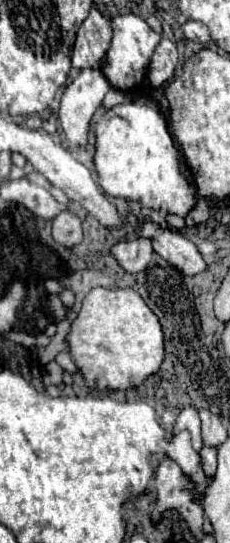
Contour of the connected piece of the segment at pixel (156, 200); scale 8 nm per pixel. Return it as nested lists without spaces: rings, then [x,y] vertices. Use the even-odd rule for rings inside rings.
[[[141,102],[113,106],[97,122],[95,130],[95,170],[99,186],[107,196],[135,200],[145,208],[187,216],[197,202],[195,186],[181,174],[179,152],[167,128],[165,116]]]

